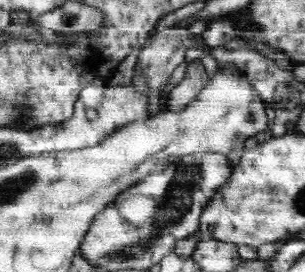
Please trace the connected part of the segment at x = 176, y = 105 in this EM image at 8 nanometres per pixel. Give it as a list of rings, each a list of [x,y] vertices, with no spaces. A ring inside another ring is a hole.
[[[194,60],[186,68],[186,76],[168,94],[166,111],[179,112],[196,100],[198,93],[206,88],[209,78],[199,60]]]

